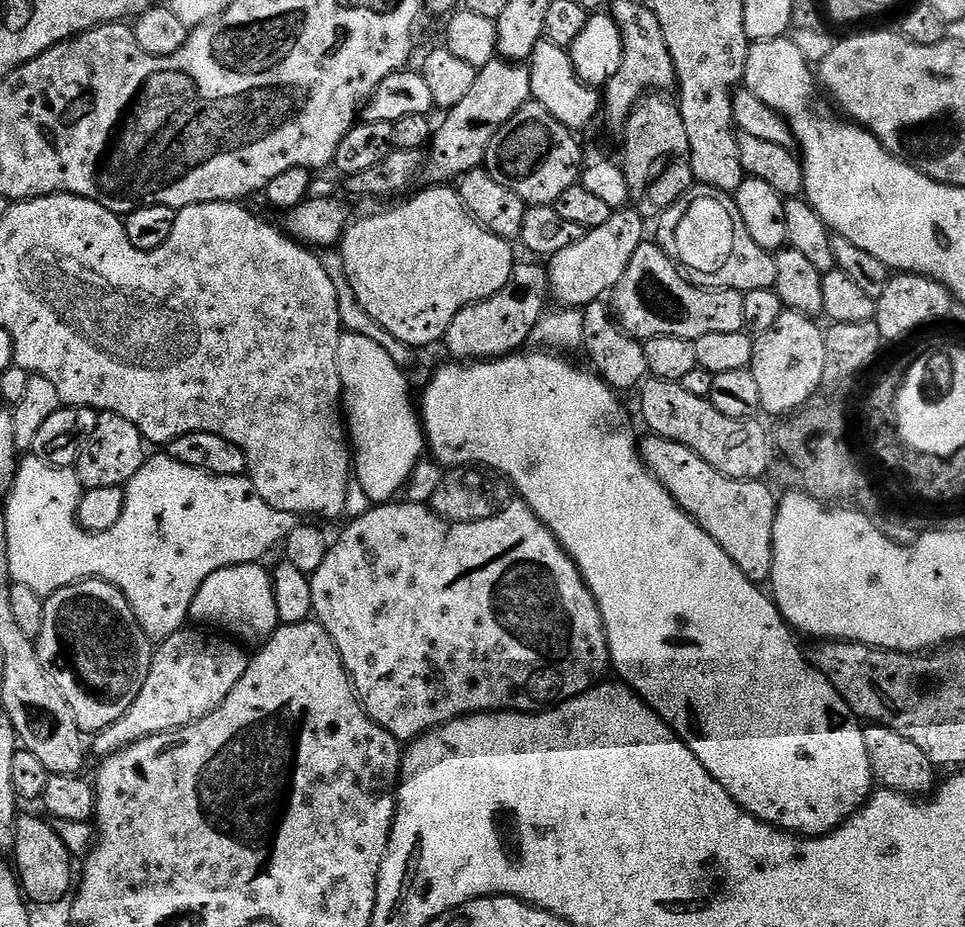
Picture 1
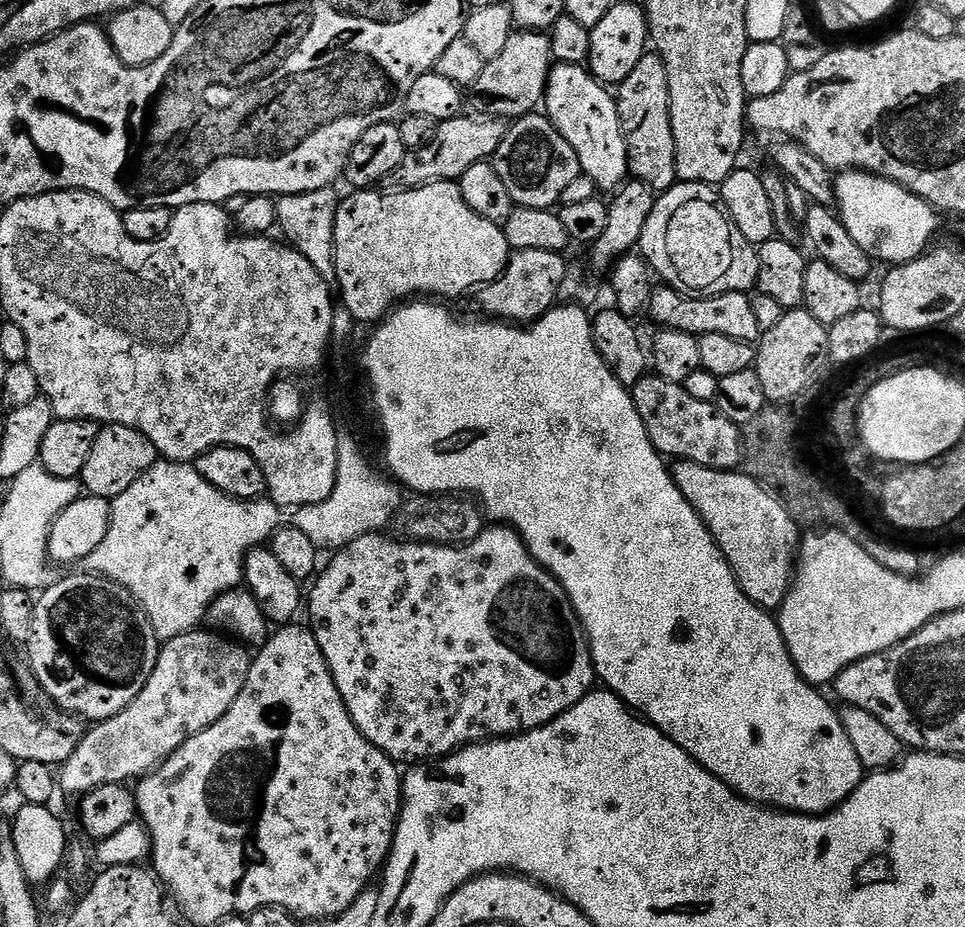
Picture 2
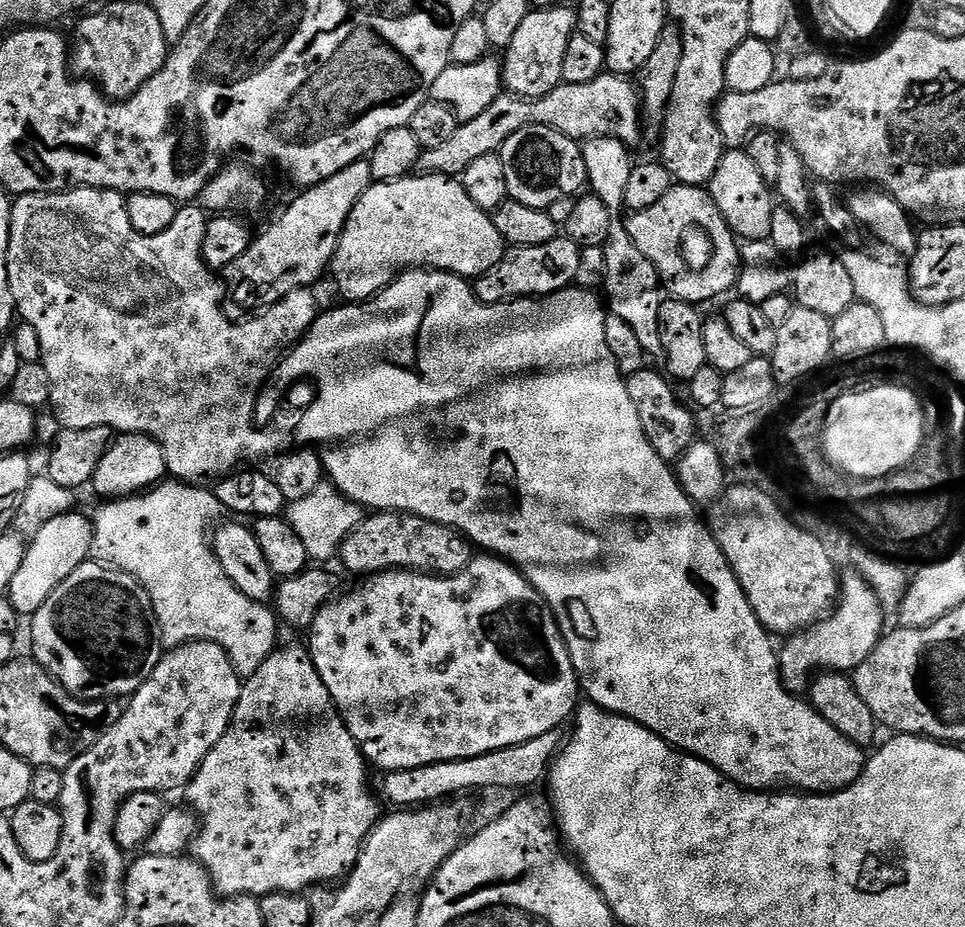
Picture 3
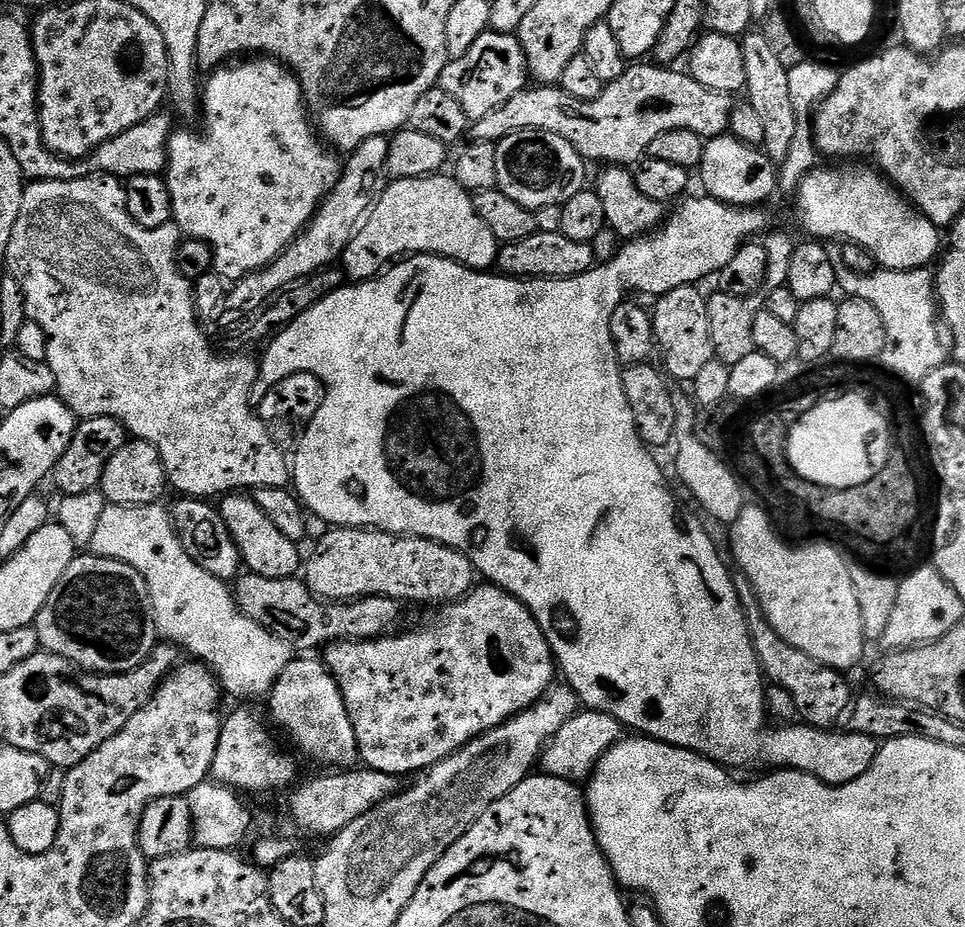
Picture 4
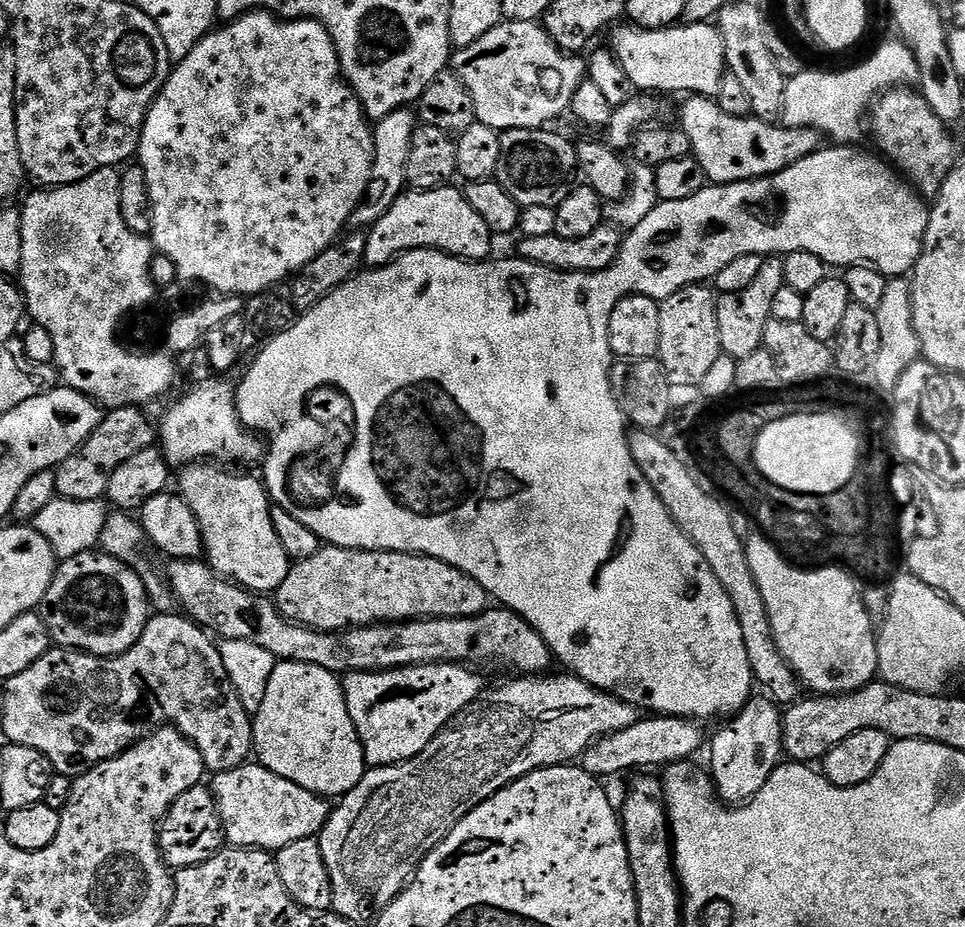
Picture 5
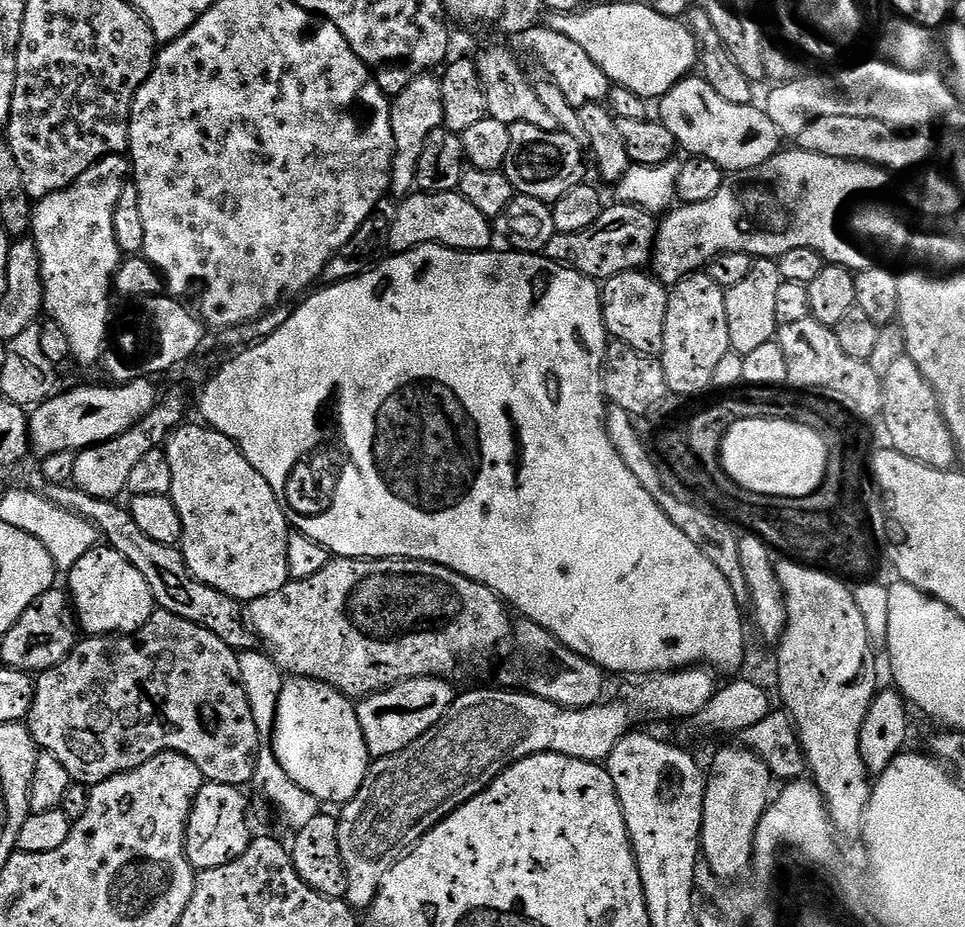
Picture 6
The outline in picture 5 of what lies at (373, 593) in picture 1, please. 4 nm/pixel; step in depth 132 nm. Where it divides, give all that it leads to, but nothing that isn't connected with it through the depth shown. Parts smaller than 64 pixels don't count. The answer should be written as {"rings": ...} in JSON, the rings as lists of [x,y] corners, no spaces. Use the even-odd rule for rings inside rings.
{"rings":[[[413,664],[411,668],[389,668],[383,672],[349,672],[342,687],[354,730],[362,742],[364,762],[368,768],[401,764],[426,750],[430,742],[463,708],[470,706],[485,691],[486,683],[479,671],[463,664]]]}

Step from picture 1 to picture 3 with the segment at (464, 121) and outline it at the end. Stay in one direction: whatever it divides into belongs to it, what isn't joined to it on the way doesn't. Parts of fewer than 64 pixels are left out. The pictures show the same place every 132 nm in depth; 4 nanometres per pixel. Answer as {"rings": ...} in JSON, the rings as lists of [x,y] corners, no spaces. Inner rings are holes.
{"rings":[[[571,7],[536,8],[522,18],[522,26],[514,34],[510,46],[503,49],[502,67],[504,69],[503,87],[513,96],[522,96],[525,100],[542,98],[550,94],[562,82],[562,61],[566,59],[566,42],[570,42],[572,33],[576,31],[576,13]]]}

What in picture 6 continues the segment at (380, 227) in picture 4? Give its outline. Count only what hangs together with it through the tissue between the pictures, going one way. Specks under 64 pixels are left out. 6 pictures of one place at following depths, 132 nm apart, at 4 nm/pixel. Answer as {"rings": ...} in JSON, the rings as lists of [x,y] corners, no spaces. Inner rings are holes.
{"rings":[[[459,191],[454,192],[422,192],[409,194],[399,201],[396,213],[392,219],[390,230],[386,233],[386,244],[393,253],[409,252],[423,244],[440,244],[443,248],[453,248],[459,252],[483,252],[493,247],[494,228],[489,217],[483,216],[475,206],[470,206]]]}

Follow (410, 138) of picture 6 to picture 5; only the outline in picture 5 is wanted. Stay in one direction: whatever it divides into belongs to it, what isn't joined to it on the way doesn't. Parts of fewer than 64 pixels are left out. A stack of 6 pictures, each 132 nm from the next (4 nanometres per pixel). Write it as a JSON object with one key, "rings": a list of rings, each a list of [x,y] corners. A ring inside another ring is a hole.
{"rings":[[[399,108],[386,118],[375,121],[372,141],[375,142],[372,155],[372,181],[368,183],[368,195],[364,203],[359,204],[354,210],[350,221],[351,227],[356,230],[367,230],[394,206],[406,188],[408,180],[408,159],[410,158],[410,138],[418,127],[418,117],[415,111],[408,108]]]}

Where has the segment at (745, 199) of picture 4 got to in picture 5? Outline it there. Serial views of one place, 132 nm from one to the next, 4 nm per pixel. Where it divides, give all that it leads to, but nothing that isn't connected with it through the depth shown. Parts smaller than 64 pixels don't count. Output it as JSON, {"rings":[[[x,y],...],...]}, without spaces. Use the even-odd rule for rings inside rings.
{"rings":[[[689,95],[685,100],[688,101],[680,108],[678,127],[686,134],[692,147],[691,155],[695,156],[712,184],[733,184],[743,180],[757,180],[763,176],[772,176],[775,172],[786,170],[794,166],[794,162],[806,158],[814,150],[814,146],[821,143],[819,140],[822,140],[821,133],[815,132],[813,128],[786,128],[752,116],[726,114],[726,110],[716,105],[715,99],[707,96]]]}

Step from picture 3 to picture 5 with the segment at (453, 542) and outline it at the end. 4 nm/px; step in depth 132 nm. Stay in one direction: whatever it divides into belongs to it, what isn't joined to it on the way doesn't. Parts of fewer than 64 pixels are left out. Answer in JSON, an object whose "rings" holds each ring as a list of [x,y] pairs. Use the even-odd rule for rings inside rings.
{"rings":[[[321,547],[310,558],[293,563],[288,570],[288,577],[283,580],[274,596],[275,603],[289,620],[295,620],[310,628],[319,628],[321,632],[338,632],[350,628],[362,628],[365,624],[382,624],[385,622],[403,622],[405,620],[429,620],[430,618],[450,618],[451,616],[476,616],[489,607],[490,597],[470,574],[458,570],[453,564],[435,560],[432,556],[418,556],[415,552],[362,552],[359,548]]]}

